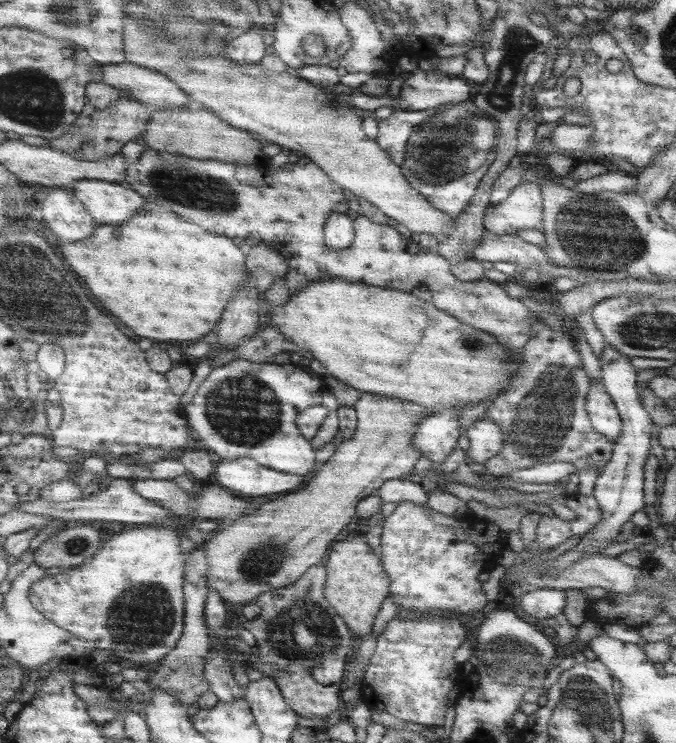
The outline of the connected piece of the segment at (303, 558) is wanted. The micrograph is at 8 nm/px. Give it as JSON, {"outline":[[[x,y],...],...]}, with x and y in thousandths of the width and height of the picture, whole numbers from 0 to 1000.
{"outline":[[[537,530],[525,552],[531,557],[528,584],[499,600],[487,622],[454,646],[451,659],[395,676],[374,692],[345,705],[330,705],[309,721],[297,735],[312,764],[306,767],[309,797],[321,797],[333,810],[359,813],[362,818],[392,797],[436,786],[463,759],[478,754],[493,727],[528,694],[531,678],[540,670],[561,665],[572,649],[596,646],[599,638],[611,635],[626,611],[614,600],[614,584],[620,581],[623,565],[646,555],[564,530]]]}

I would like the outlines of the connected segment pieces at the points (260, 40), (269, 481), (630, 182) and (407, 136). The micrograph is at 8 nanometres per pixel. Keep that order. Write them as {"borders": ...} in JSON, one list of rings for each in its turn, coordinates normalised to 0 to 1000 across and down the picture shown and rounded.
{"borders":[[[[377,32],[368,43],[357,46],[345,57],[333,62],[333,75],[342,78],[354,89],[371,89],[386,86],[395,75],[395,59],[392,59],[392,40],[386,32]]],[[[351,616],[333,619],[318,633],[318,649],[330,657],[371,670],[371,668],[395,668],[395,665],[416,665],[436,657],[445,657],[451,641],[422,638],[404,630],[392,630],[380,619],[371,616]]],[[[907,229],[901,234],[892,234],[892,237],[880,237],[874,242],[865,242],[865,245],[857,245],[857,250],[851,256],[857,258],[865,258],[865,261],[886,261],[886,258],[913,258],[913,261],[930,261],[930,264],[939,264],[942,258],[942,250],[945,250],[945,240],[936,240],[925,231],[916,231],[916,229]]],[[[703,137],[649,143],[632,151],[596,151],[590,145],[564,164],[558,186],[581,215],[596,223],[608,250],[673,296],[691,283],[700,264],[709,258],[709,248],[714,248],[714,240],[732,221],[738,188],[738,164],[709,148]]]]}

